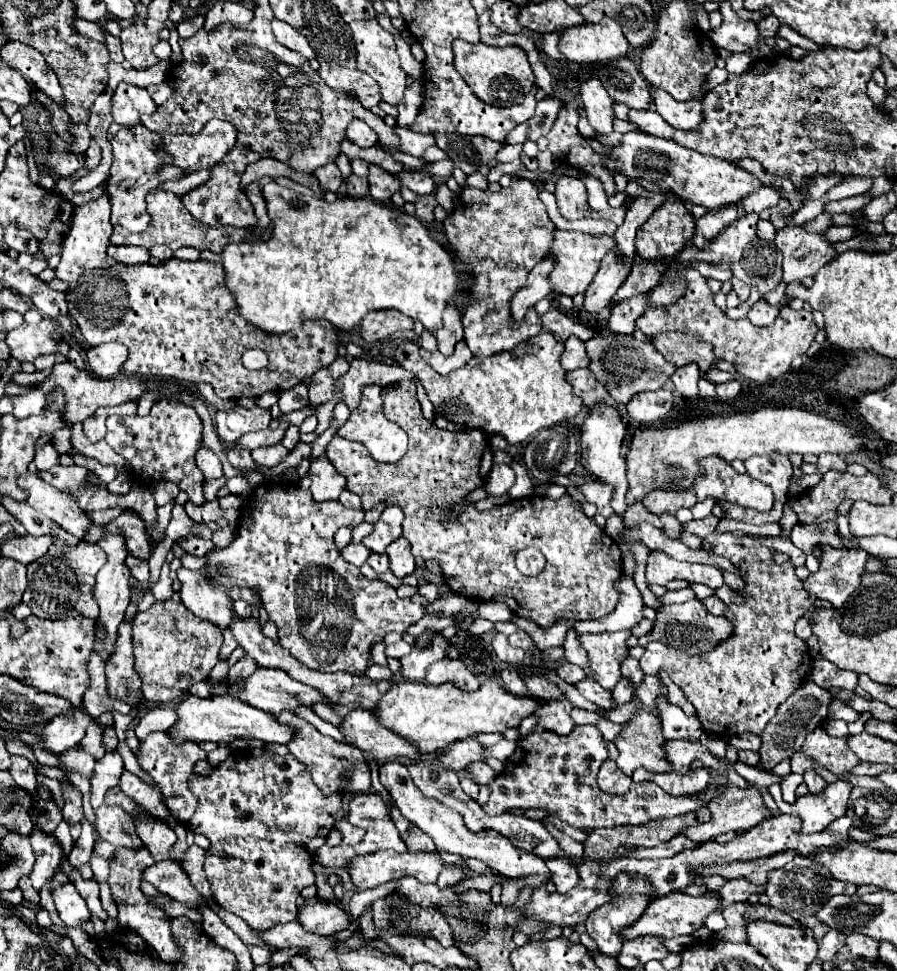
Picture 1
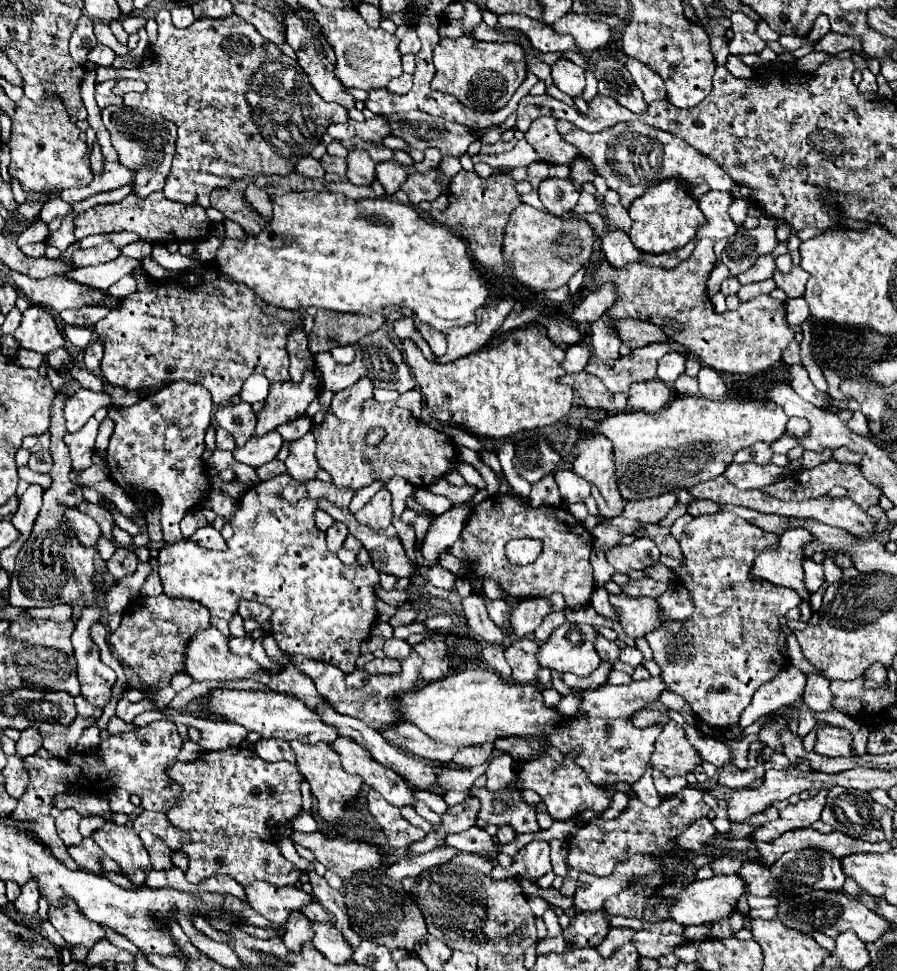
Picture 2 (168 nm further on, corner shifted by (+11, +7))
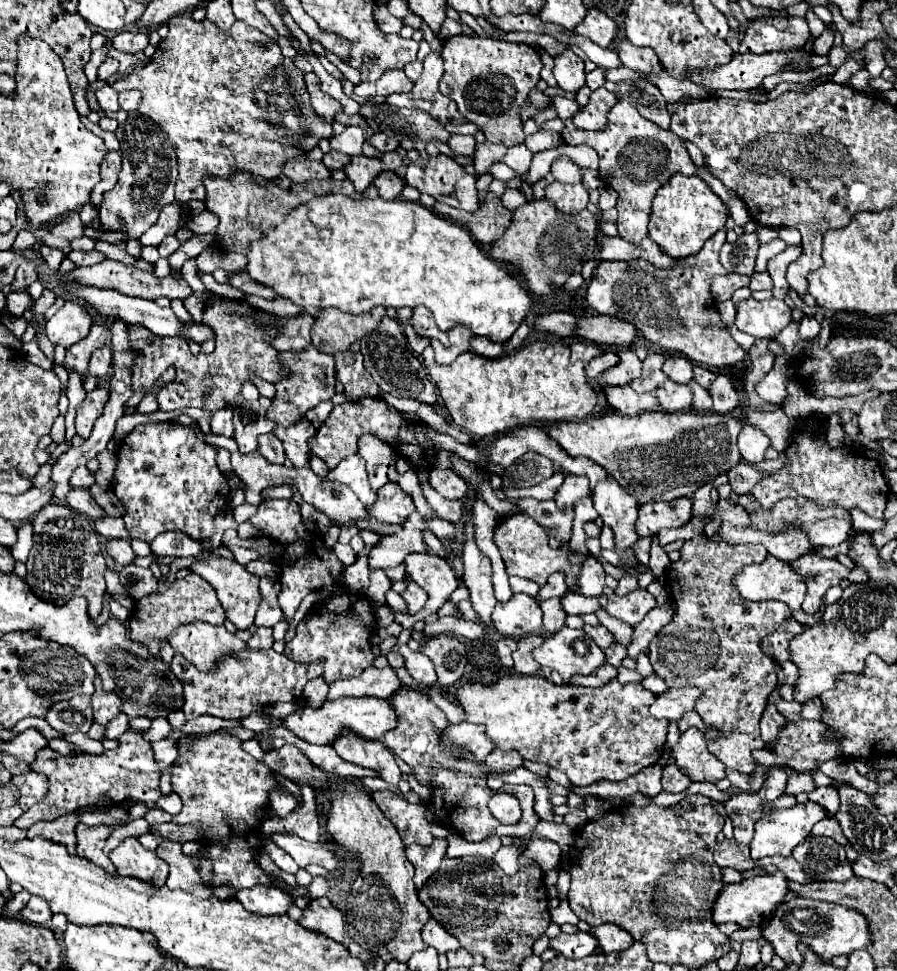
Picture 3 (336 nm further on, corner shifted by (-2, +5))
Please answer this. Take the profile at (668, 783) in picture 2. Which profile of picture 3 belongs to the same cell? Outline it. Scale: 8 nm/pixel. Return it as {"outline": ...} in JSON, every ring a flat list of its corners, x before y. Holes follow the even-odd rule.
{"outline":[[667,764,663,768,663,778,661,778,663,790,671,792,671,794,679,794,685,792,691,786,691,780,675,766,675,764]]}

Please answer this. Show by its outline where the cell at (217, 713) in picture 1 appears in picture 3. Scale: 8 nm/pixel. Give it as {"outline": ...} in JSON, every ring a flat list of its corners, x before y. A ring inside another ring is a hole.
{"outline":[[337,698,335,702,323,702,319,708,313,708,309,704,297,706,289,716,281,720,281,724,291,730,295,736,309,744,331,744,335,738,339,738,339,730,349,728,355,730,363,738,381,738,387,730,395,726,395,712,389,704,389,700,383,698]]}

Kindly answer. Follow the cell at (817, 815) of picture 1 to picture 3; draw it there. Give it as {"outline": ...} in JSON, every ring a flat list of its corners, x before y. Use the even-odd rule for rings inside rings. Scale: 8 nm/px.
{"outline":[[817,802,795,804,795,806,789,808,789,810,773,810,771,818,763,816,763,818,755,824,755,836,753,836,751,846,749,846,749,848,751,848,751,858,753,858,753,860,759,860,759,858,765,858,765,856,775,856,775,854,779,854,779,856,791,856,791,850,793,850,799,842,803,842,803,840,809,836,811,828,813,828,819,820,823,820,823,818,827,818,827,810,825,810,821,804,817,804]]}

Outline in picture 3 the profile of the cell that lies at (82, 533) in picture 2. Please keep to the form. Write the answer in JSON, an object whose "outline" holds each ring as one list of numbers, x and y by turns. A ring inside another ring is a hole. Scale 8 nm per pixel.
{"outline":[[105,538,105,550,119,566,127,566,135,558,131,544,123,538]]}

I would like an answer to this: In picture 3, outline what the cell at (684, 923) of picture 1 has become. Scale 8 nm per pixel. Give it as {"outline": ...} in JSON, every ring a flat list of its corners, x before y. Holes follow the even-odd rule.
{"outline":[[779,872,755,876,749,880,741,880,737,884,723,884,723,890,719,892,719,898,715,900,715,910,713,910,711,920,715,924,735,922,741,928,759,926,777,908,777,904,785,898,785,894,787,894,787,878]]}

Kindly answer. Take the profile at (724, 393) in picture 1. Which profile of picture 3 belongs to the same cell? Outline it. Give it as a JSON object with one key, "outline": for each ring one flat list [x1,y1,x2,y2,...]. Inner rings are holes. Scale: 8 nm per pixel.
{"outline":[[719,374,717,380,709,386,711,398,713,398,713,410,727,414,733,412,739,406,739,396,733,380,727,374]]}

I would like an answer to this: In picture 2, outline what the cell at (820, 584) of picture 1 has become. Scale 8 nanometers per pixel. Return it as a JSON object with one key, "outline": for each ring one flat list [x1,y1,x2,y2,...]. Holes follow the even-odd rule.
{"outline":[[790,528,782,534,776,550,766,548,762,554,756,556,750,570,752,580,796,590,802,600,798,608,803,622,808,622,812,616,808,603,810,594,806,592,806,588,802,588,802,546,808,542,812,542,812,536,806,530]]}

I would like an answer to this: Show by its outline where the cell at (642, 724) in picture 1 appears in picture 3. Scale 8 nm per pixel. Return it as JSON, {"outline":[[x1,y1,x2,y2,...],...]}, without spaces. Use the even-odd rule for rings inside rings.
{"outline":[[699,728,681,734,675,744,675,764,685,776,697,782,717,782,725,778,725,766,707,750,705,732]]}

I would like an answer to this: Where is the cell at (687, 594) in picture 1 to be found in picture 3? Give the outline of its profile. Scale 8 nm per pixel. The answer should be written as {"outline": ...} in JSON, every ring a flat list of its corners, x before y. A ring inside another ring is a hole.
{"outline":[[625,574,625,576,619,580,619,586,617,586,615,594,619,594,619,596,625,596,625,594,629,594,629,592,637,590,637,588,639,588,639,584,637,584,637,578,635,578,635,576,629,576,629,574]]}

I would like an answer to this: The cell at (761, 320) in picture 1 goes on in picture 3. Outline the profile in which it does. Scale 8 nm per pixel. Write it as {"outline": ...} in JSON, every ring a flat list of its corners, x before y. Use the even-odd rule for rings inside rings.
{"outline":[[761,272,761,274,755,274,751,278,751,284,749,284,751,290,773,290,773,280,767,272]]}

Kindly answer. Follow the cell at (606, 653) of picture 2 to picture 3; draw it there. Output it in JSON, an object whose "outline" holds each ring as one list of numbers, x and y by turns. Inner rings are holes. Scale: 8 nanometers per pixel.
{"outline":[[583,626,583,628,597,642,597,646,601,646,603,650,609,648,611,644,615,644,615,636,607,628,603,628,603,626]]}

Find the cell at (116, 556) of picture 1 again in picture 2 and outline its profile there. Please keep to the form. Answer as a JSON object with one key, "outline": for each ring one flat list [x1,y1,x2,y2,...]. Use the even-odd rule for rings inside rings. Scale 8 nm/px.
{"outline":[[96,574,96,600,94,600,94,606,90,608,84,608,82,610,82,618,76,622,76,630,72,634,72,646,74,646,74,656,78,660,78,680,82,684,82,698,98,708,104,708,110,700,112,700,112,686,116,682,116,672,112,668,108,668,106,664,102,664,100,660,100,652,98,652,98,646,94,644,94,640,90,638,90,626,94,622,100,622,100,614,102,614,102,608,100,608,100,598,102,598,102,592,100,592,100,576]]}

